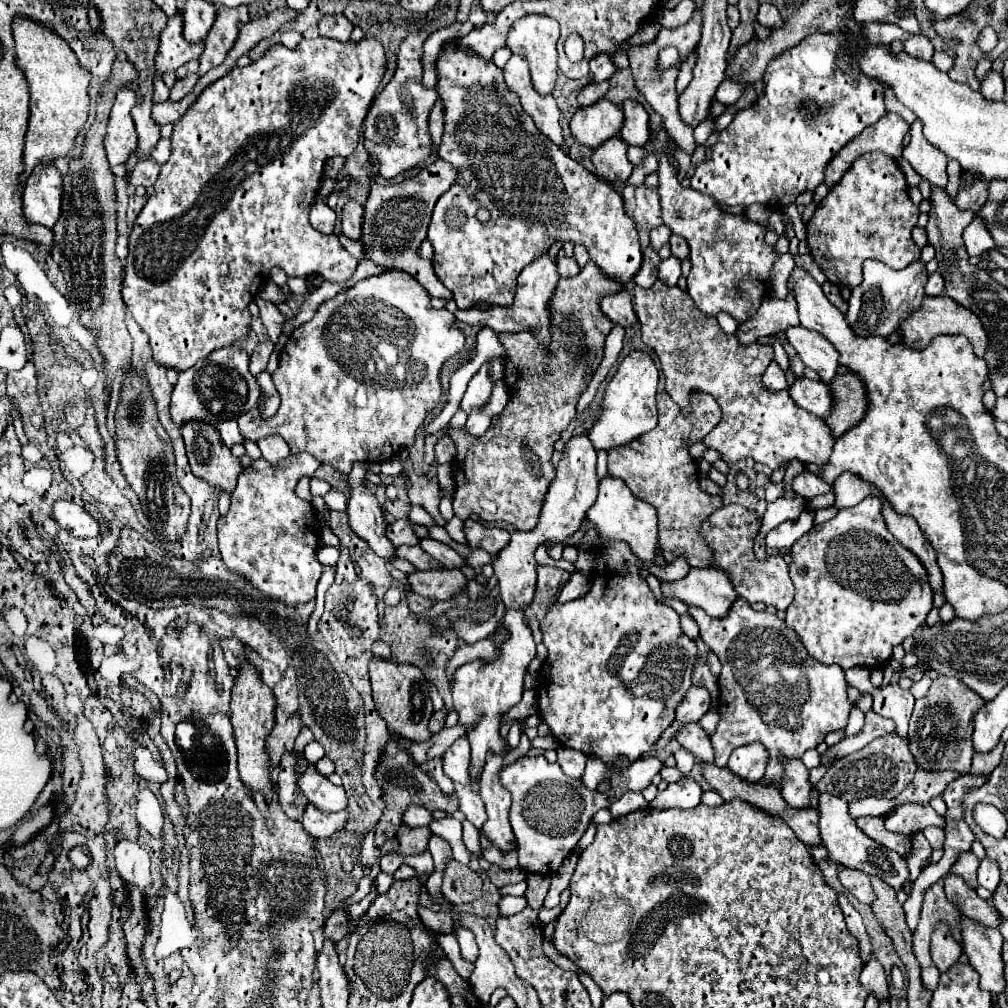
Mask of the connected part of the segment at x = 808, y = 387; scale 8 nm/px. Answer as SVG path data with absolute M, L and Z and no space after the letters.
M798 378L790 388L788 388L788 394L792 396L792 400L808 410L810 414L818 416L818 418L824 418L826 414L830 414L834 402L832 402L832 396L830 396L830 388L824 384L824 382L814 382L814 380L808 380L808 378Z

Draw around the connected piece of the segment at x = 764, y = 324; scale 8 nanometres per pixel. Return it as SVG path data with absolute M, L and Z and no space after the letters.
M788 290L788 296L784 300L778 300L774 296L764 298L760 304L760 312L752 316L752 320L746 320L738 328L738 338L742 344L756 342L762 336L776 334L780 330L786 330L788 326L796 326L798 322L798 308L796 300L792 296L792 290Z

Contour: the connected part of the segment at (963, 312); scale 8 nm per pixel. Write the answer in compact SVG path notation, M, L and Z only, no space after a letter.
M926 296L924 298L924 308L920 308L920 312L914 312L912 316L908 316L908 320L900 322L900 342L908 348L926 348L930 344L930 340L934 336L940 334L964 334L968 338L968 342L972 344L976 356L984 356L986 350L986 332L980 324L980 320L964 306L956 304L950 296Z

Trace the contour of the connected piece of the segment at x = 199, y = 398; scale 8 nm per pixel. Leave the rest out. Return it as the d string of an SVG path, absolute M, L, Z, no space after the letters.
M226 346L204 360L196 362L192 368L180 372L178 382L172 392L172 402L170 402L170 416L172 420L182 426L188 420L204 420L204 422L216 422L214 426L218 428L224 444L242 444L242 434L238 430L238 416L248 412L250 408L256 406L258 396L260 396L260 386L256 384L256 378L248 370L250 356L248 352L238 346Z

